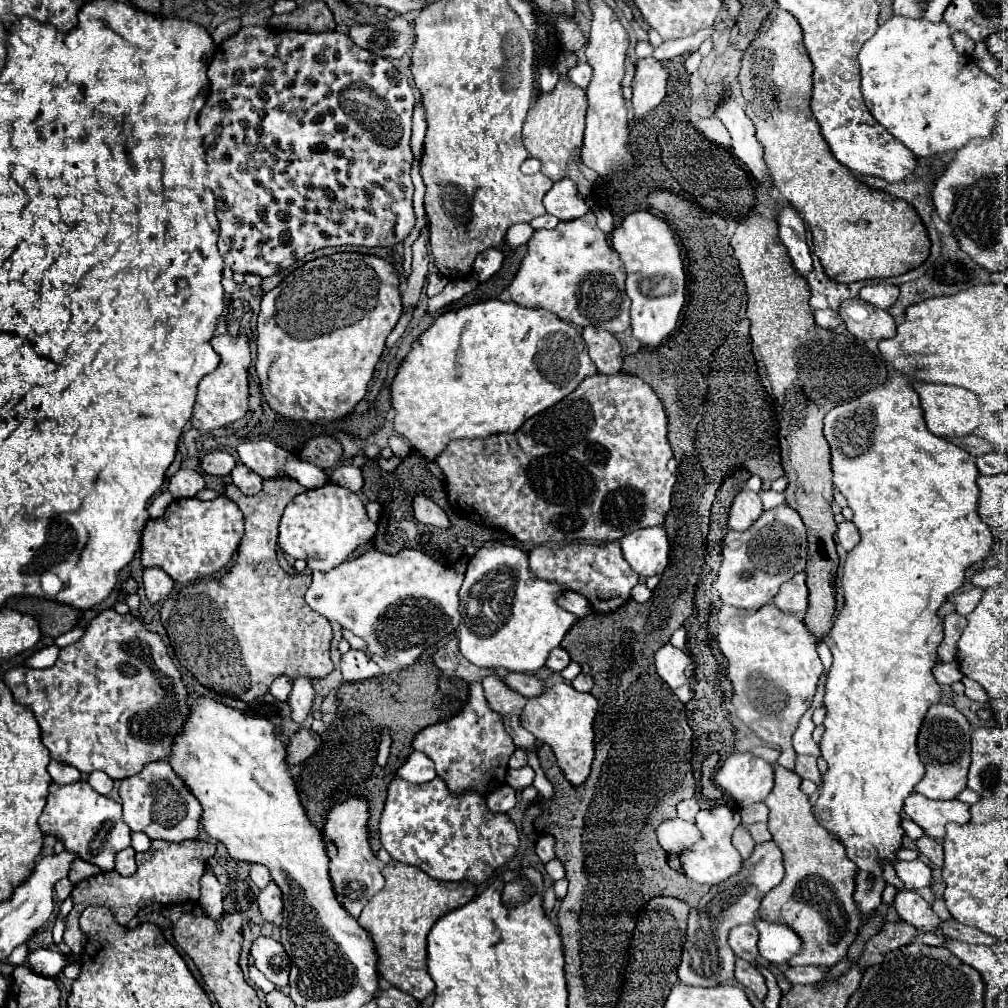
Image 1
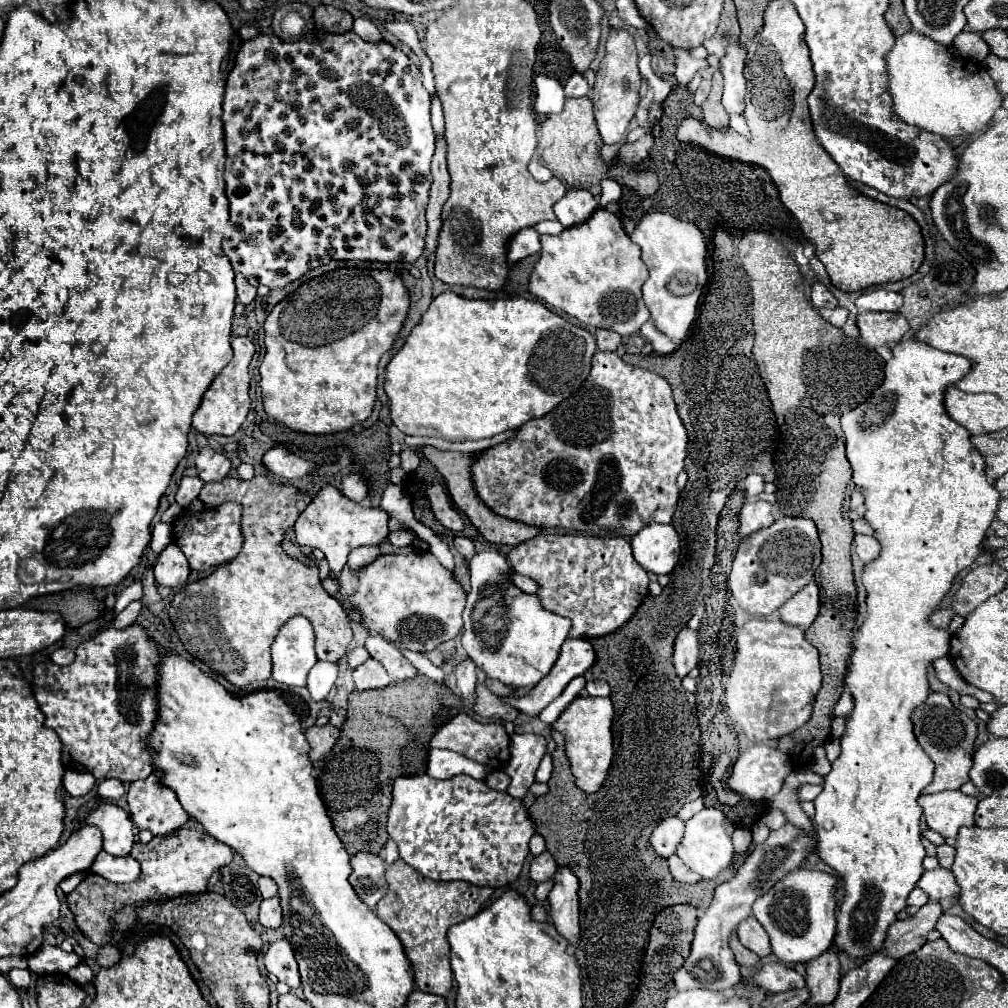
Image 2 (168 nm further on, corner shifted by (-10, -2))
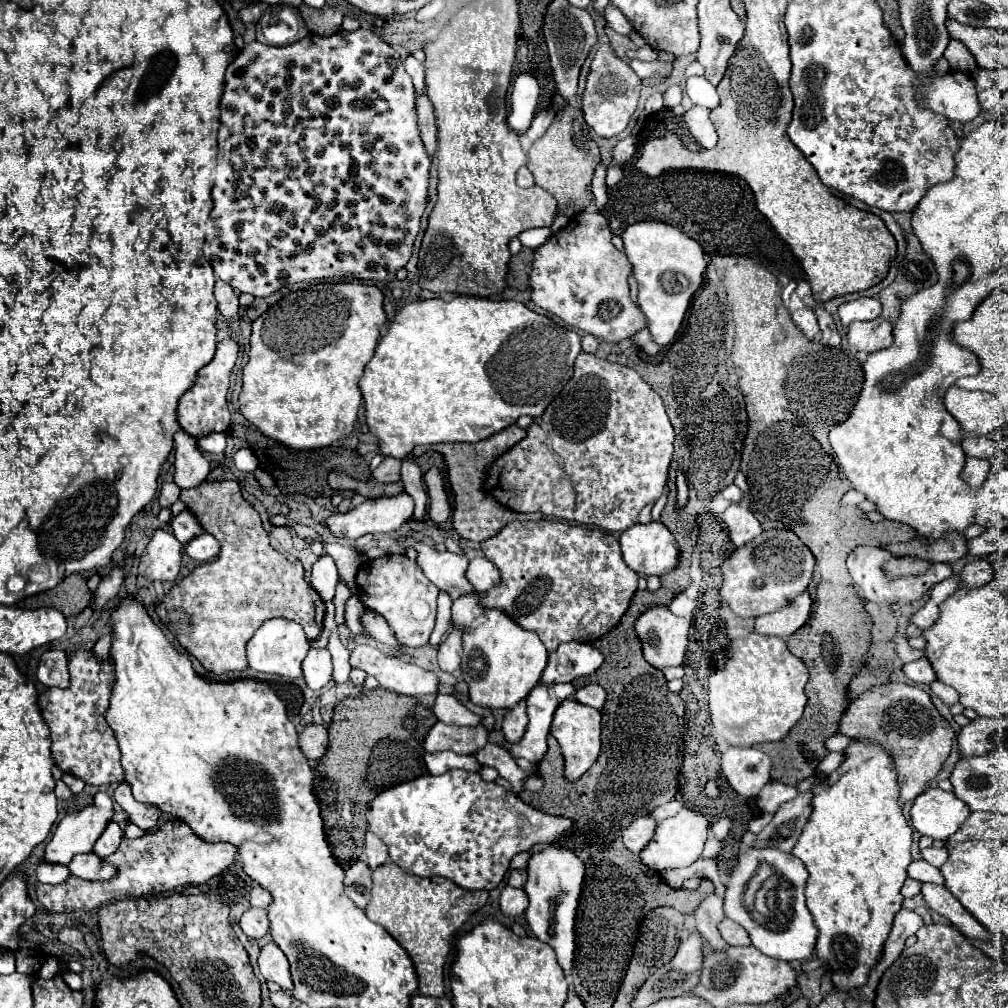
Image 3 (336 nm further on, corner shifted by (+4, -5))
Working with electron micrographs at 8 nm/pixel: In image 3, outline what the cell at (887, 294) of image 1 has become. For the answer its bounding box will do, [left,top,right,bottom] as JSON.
[838,297,882,327]

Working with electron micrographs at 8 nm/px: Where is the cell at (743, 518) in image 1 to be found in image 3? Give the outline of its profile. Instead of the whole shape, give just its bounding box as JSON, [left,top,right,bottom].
[722,503,762,547]

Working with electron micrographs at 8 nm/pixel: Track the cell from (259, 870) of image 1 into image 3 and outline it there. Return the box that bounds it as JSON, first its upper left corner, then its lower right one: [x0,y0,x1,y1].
[250,885,272,909]

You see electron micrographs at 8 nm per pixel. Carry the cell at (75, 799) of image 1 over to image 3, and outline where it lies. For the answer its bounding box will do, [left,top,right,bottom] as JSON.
[94,821,122,857]

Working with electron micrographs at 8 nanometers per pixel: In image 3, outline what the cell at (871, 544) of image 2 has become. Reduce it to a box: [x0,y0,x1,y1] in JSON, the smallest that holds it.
[848,545,952,603]

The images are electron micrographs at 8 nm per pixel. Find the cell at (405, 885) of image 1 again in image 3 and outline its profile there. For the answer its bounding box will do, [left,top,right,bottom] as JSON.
[366,861,488,997]

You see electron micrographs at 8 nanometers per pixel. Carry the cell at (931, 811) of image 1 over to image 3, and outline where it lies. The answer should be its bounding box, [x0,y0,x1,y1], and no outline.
[910,789,970,841]

